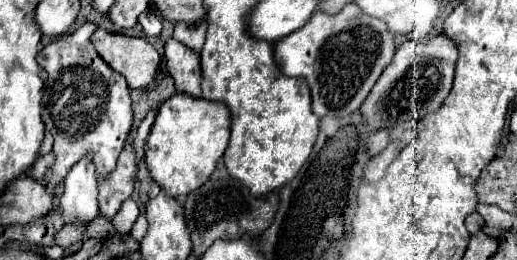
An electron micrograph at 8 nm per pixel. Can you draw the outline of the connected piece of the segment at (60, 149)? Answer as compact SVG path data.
M85 21L71 35L45 45L37 55L37 63L47 71L51 87L51 99L43 101L41 111L45 127L55 137L53 153L57 161L51 167L51 173L47 173L47 185L51 187L61 183L69 169L85 153L93 153L97 173L105 177L109 171L113 171L123 143L131 131L133 111L127 81L123 75L107 67L107 63L95 51L91 43L95 29L97 25L93 21Z

